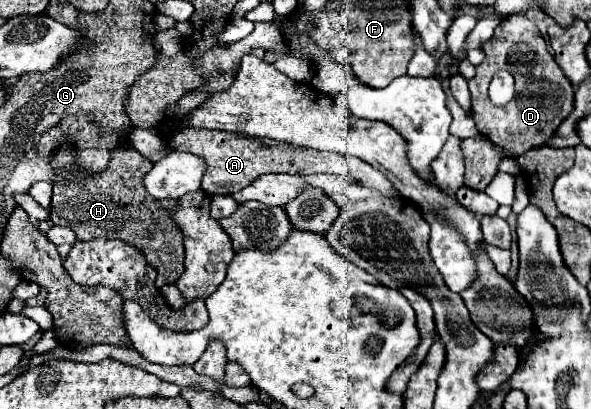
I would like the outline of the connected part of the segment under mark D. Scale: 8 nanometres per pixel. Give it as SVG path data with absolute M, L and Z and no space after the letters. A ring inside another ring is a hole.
M511 16L495 28L491 42L485 44L485 54L487 58L477 66L477 74L473 76L477 90L471 90L471 116L479 132L517 156L543 146L543 142L553 138L559 124L573 110L575 90L559 70L555 58L549 54L539 30L525 16ZM497 70L507 70L515 76L515 100L503 108L493 106L487 96L489 82Z

